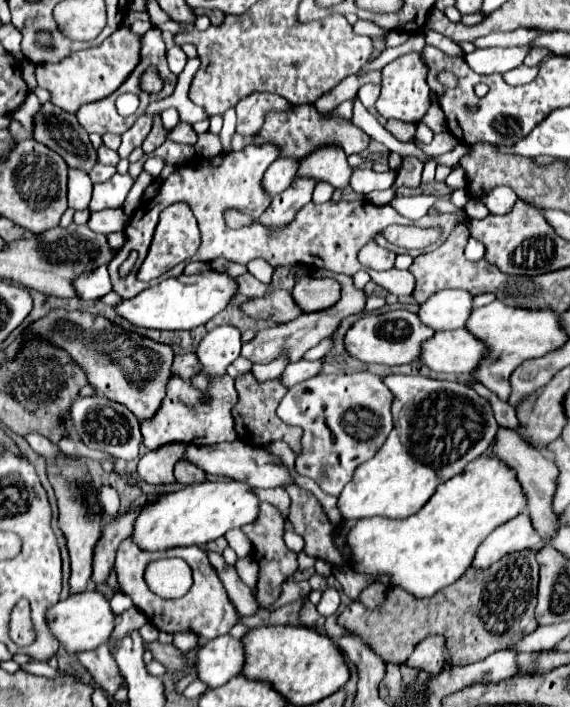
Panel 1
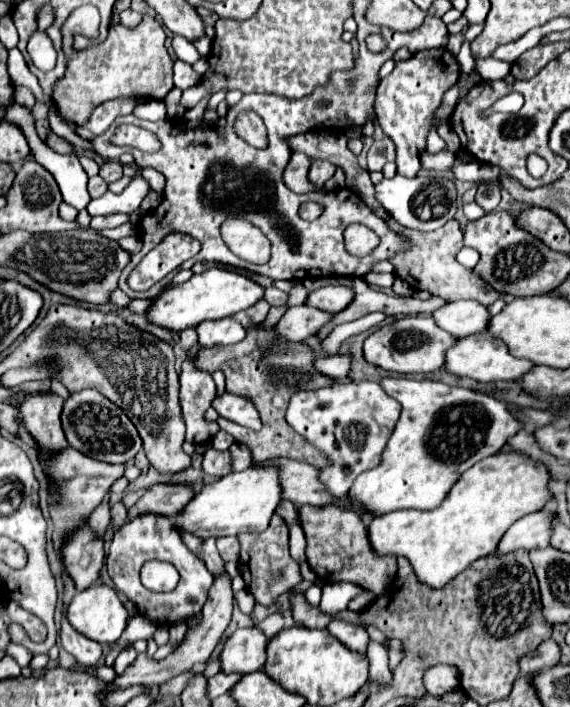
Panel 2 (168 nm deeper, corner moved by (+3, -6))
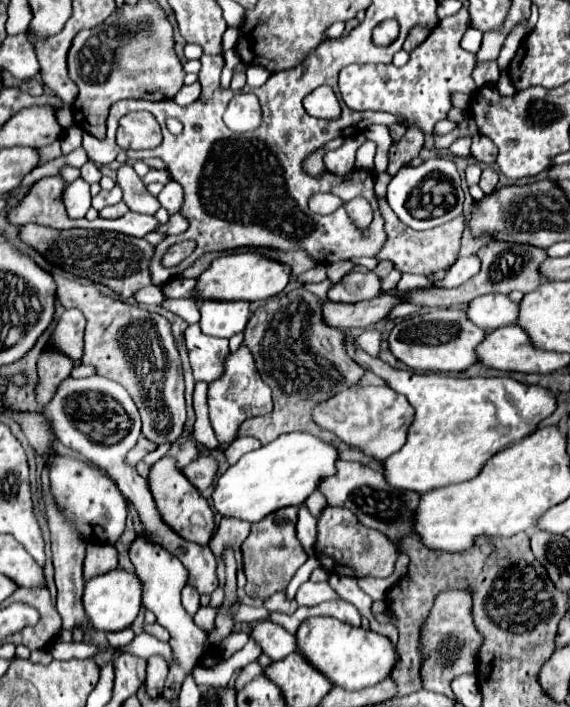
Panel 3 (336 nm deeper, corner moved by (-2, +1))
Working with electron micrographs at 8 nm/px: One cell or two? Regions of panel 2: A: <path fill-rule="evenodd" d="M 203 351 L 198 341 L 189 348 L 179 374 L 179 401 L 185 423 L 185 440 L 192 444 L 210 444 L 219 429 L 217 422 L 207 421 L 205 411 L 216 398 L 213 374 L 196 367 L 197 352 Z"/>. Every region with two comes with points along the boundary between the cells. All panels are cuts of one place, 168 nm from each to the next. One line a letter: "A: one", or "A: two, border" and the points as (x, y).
A: one

